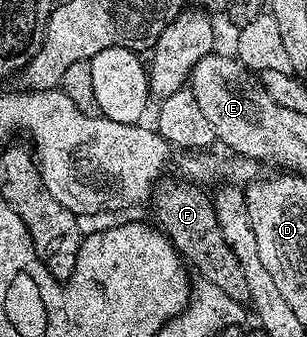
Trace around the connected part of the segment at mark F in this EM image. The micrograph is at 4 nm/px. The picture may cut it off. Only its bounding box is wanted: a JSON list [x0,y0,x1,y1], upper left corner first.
[152,177,251,305]

